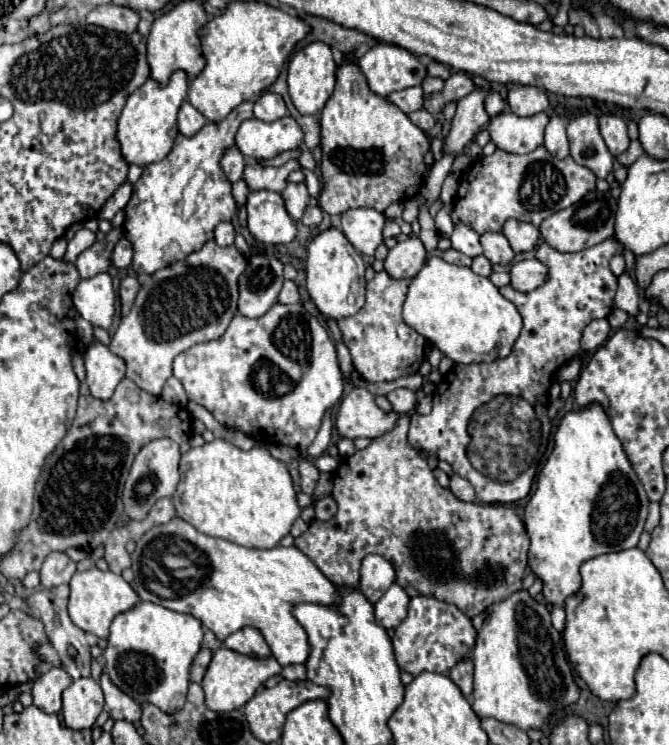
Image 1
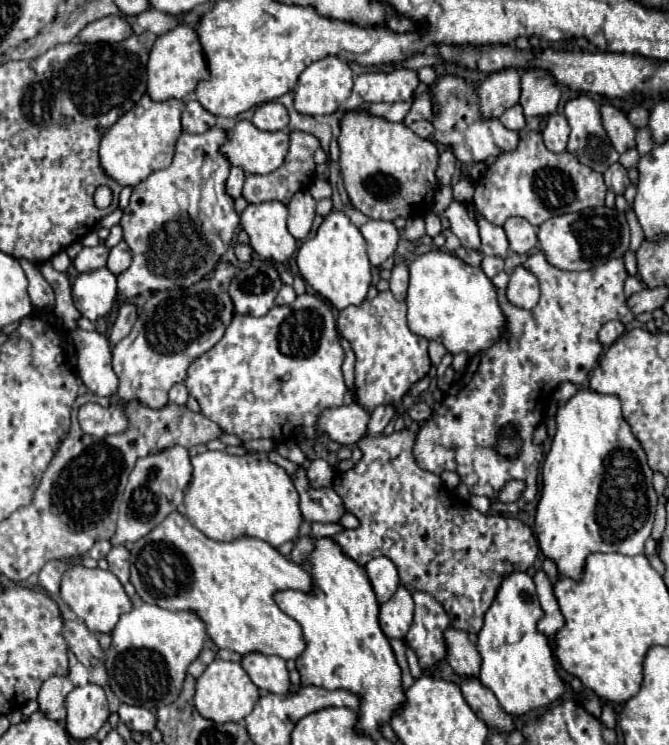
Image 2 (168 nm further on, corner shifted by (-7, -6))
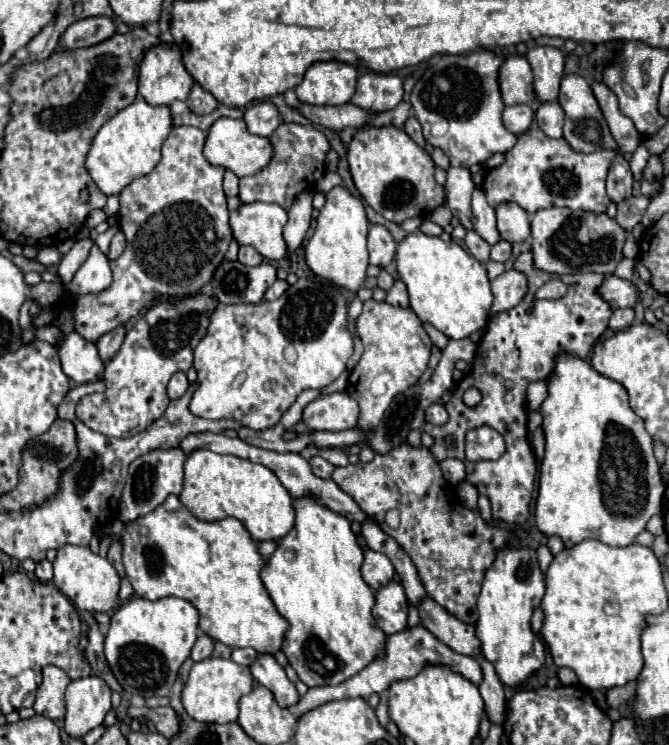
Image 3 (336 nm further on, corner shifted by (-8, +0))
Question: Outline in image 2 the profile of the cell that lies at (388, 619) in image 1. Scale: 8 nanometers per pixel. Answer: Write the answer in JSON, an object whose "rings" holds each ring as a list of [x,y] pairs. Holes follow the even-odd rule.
{"rings":[[[399,586],[393,598],[381,604],[379,624],[387,638],[403,638],[413,622],[413,598],[407,588]]]}

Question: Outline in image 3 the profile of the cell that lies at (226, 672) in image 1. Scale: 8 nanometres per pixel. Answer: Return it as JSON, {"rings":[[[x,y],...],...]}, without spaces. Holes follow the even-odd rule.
{"rings":[[[206,658],[196,662],[188,674],[188,680],[182,688],[182,704],[190,718],[204,724],[228,724],[238,718],[238,700],[240,696],[252,690],[250,668],[244,668],[226,658]]]}

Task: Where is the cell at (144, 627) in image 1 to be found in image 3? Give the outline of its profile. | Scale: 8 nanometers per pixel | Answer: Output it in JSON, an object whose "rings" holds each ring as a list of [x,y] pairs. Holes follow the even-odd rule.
{"rings":[[[135,596],[112,614],[104,654],[126,694],[142,694],[144,698],[168,696],[178,668],[190,656],[196,634],[198,612],[188,600],[176,596],[146,600]]]}

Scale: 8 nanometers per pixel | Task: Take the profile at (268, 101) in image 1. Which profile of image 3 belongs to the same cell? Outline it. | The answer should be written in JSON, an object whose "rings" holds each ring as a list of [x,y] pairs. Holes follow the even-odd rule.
{"rings":[[[262,102],[262,104],[254,104],[252,108],[246,110],[244,122],[246,122],[246,128],[250,134],[268,138],[278,128],[280,114],[272,102]]]}

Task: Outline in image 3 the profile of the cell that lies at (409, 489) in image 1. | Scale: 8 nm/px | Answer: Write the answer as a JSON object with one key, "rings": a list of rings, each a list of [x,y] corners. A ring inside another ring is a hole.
{"rings":[[[404,444],[388,456],[376,456],[370,464],[336,468],[332,480],[410,554],[428,596],[458,620],[476,624],[476,600],[484,572],[492,566],[498,548],[506,546],[510,534],[484,522],[478,512],[458,502],[432,452]]]}

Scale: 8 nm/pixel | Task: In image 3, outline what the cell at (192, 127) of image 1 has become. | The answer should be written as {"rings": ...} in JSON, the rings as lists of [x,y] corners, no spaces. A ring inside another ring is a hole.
{"rings":[[[194,82],[192,92],[190,92],[186,104],[196,114],[210,114],[218,106],[218,100],[208,90],[204,90],[198,82]]]}

